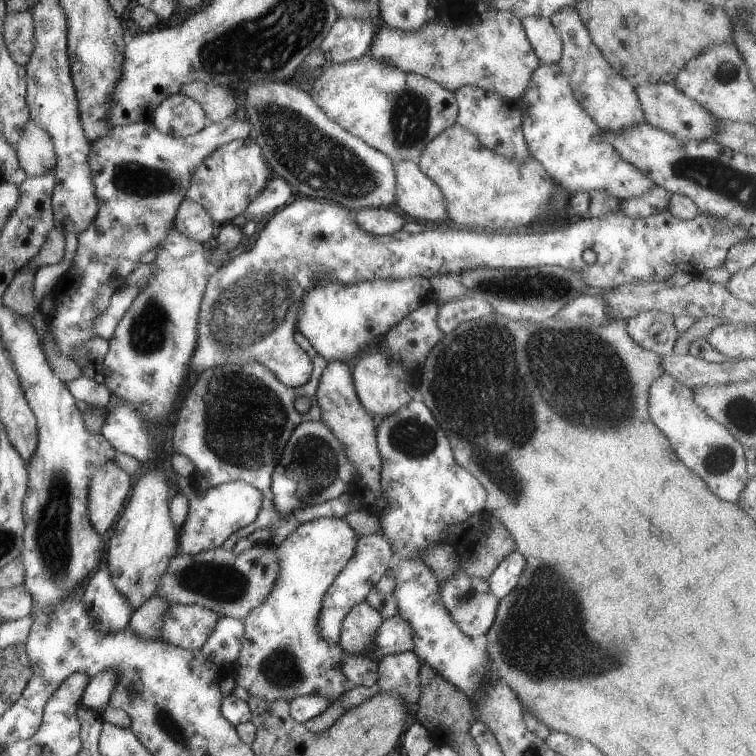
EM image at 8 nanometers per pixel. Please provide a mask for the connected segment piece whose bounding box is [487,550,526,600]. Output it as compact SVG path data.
M516 550L508 554L487 579L490 593L494 594L494 597L498 600L502 600L510 594L518 584L518 580L520 580L520 576L524 571L524 564L526 564L524 556Z

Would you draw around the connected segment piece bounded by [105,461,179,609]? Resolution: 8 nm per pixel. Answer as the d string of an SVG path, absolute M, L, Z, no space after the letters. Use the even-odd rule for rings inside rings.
M157 462L154 467L149 466L140 474L134 485L130 500L125 503L125 509L120 520L116 522L110 534L108 551L106 551L106 565L110 570L112 582L120 594L124 594L132 608L141 608L152 599L154 590L158 588L160 578L164 576L170 558L179 546L178 530L170 516L170 499L168 499L168 482L164 470Z

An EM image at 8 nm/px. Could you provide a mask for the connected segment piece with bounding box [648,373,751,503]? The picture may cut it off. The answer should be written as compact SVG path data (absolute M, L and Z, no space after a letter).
M668 374L654 380L649 390L648 412L668 438L678 460L700 476L708 488L724 500L739 503L740 494L751 478L747 472L745 447L722 424L707 416L694 402L694 392Z

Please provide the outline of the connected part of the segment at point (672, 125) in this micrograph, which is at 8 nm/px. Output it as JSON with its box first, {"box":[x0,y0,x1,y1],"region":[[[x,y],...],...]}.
{"box":[635,82,718,141],"region":[[[648,82],[648,84],[640,84],[635,88],[646,121],[653,128],[668,132],[676,138],[694,141],[709,141],[714,136],[715,130],[718,130],[718,128],[714,128],[717,125],[715,117],[710,112],[705,111],[698,102],[682,95],[681,91],[676,89],[674,82]]]}

